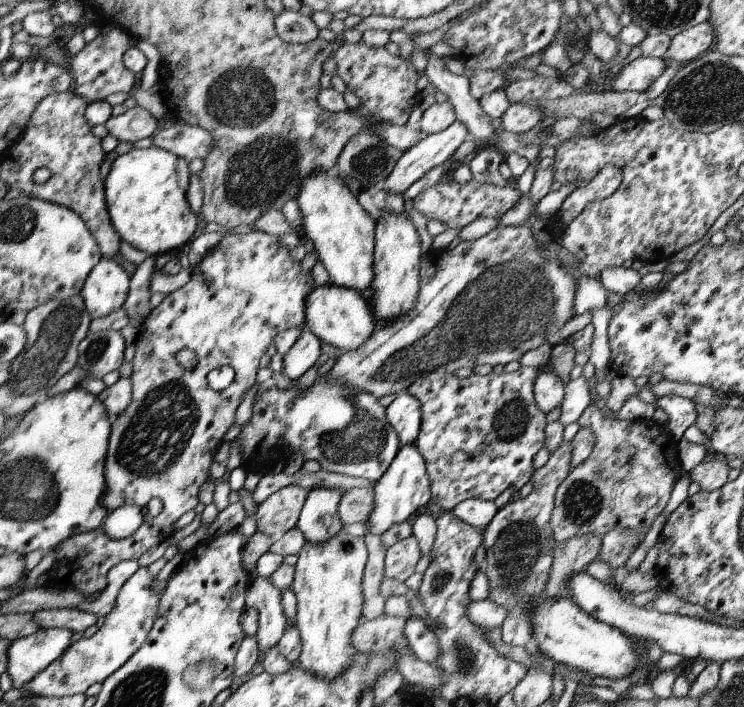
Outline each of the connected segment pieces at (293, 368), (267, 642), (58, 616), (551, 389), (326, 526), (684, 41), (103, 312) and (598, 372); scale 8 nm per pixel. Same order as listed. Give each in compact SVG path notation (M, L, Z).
M303 326L301 332L301 338L289 348L289 352L283 354L283 374L291 382L295 382L305 370L309 370L319 354L327 350L327 346L321 346L321 340L313 336L307 326Z
M255 578L245 590L245 608L255 608L259 612L257 620L257 646L259 654L267 654L275 648L285 634L285 614L281 608L281 590L271 584L271 580Z
M41 610L33 614L33 622L37 622L39 628L43 630L59 628L59 630L69 630L73 634L93 626L97 622L97 616L77 610Z
M539 374L535 384L533 384L533 400L535 406L547 416L553 408L561 408L565 390L563 390L563 382L559 380L559 376L553 374Z
M317 488L307 494L297 522L301 534L305 536L305 544L323 546L343 530L337 514L337 506L343 494L345 492L325 488Z
M703 22L671 38L665 56L677 60L679 64L689 64L691 60L697 60L707 50L711 50L713 42L715 42L715 30L709 22Z
M101 258L89 272L81 290L81 298L91 320L117 312L129 294L129 282L131 276L127 276L117 262Z
M603 306L599 310L591 310L591 324L593 324L593 336L591 336L591 346L589 346L589 360L593 364L593 374L597 378L597 384L607 380L607 366L611 358L611 348L609 348L609 336L607 336L607 326L613 316L613 308Z

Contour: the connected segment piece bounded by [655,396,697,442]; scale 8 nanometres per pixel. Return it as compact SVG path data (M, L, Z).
M661 396L655 402L657 408L661 408L667 414L667 428L671 432L671 438L679 442L685 434L685 428L695 424L697 412L695 412L695 402L681 398L681 396Z

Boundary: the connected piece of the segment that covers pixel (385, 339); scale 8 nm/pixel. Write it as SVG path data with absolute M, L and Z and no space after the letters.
M497 226L473 242L459 242L453 250L429 250L419 266L419 292L411 312L399 320L379 324L367 342L337 358L327 380L341 380L355 390L367 390L375 400L387 394L403 394L417 380L433 370L445 368L455 374L459 368L489 364L491 368L519 360L527 350L541 346L547 332L557 332L575 316L575 278L557 262L547 262L537 252L537 242L527 226Z

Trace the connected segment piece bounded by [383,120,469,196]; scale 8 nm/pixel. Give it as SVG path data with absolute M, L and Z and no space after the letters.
M455 120L449 128L445 128L439 134L423 136L413 148L403 152L403 156L397 160L391 174L383 182L385 192L405 196L413 182L417 182L435 166L443 166L443 162L447 162L459 148L459 144L467 138L467 128L459 124L459 120Z

